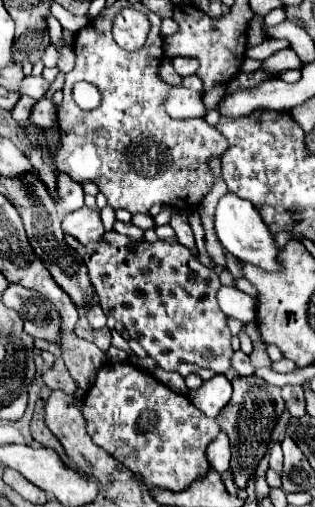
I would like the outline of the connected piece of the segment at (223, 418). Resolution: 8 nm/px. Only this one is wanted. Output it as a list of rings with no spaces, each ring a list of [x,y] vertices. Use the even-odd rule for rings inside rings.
[[[249,375],[249,377],[235,377],[233,381],[233,397],[225,409],[217,415],[219,429],[229,437],[231,441],[231,467],[229,473],[233,475],[233,481],[239,489],[247,487],[247,481],[253,477],[259,461],[267,453],[267,447],[271,443],[271,431],[281,417],[285,409],[285,401],[281,397],[281,389],[275,385],[265,383],[263,379]],[[255,415],[255,421],[251,417]]]

